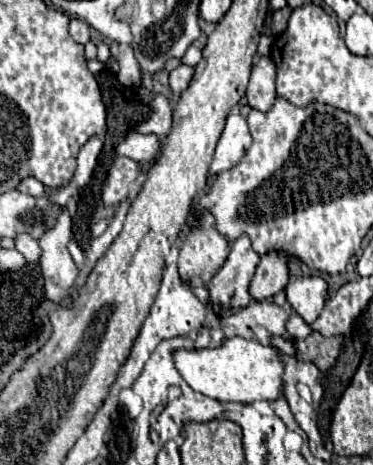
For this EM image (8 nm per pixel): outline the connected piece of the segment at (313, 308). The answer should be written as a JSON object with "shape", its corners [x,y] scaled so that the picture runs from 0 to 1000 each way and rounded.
{"shape":[[[796,596],[780,600],[764,617],[769,647],[796,677],[812,682],[818,695],[839,695],[877,643],[877,609],[861,596]]]}

